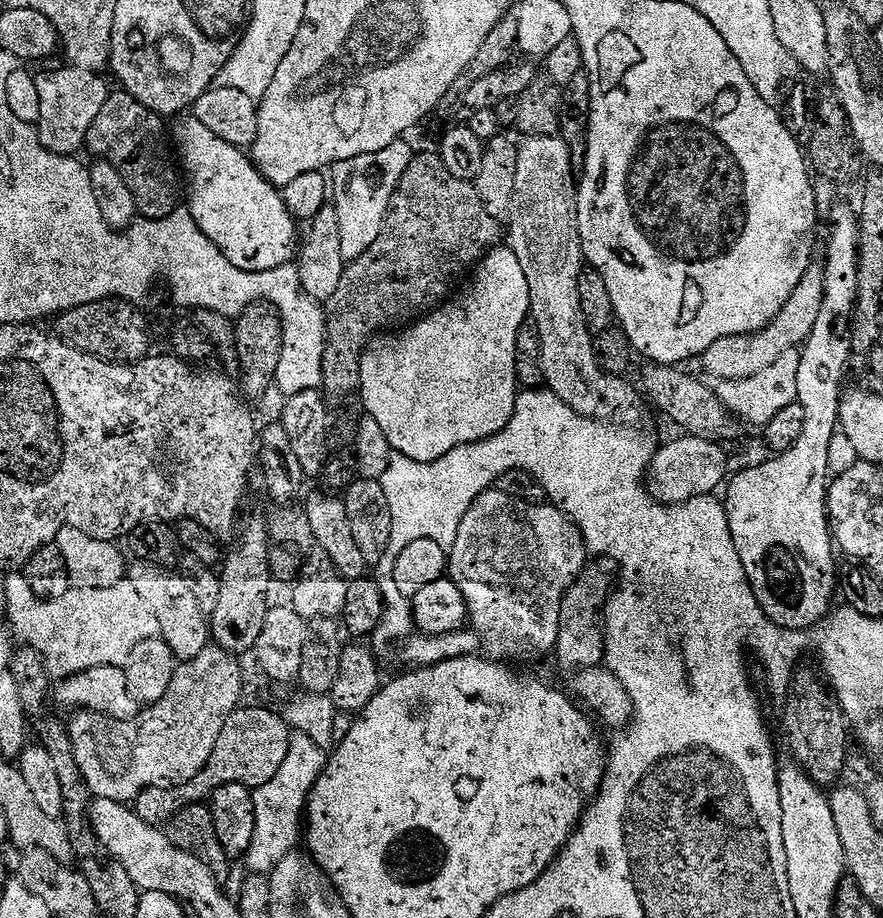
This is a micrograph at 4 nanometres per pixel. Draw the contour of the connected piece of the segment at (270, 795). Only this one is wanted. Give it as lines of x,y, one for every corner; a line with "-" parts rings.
296,732
289,742
289,752
272,780
252,792
254,806
254,838
246,853
247,871
267,874
287,856
297,851
296,843
302,840
302,817
306,812
312,788
324,773
326,752
302,732

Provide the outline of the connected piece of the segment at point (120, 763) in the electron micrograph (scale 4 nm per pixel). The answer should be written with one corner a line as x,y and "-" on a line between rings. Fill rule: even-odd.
204,648
193,660
177,667
166,694
149,710
141,711
130,721
120,721
120,732
100,732
100,728
76,728
76,743
71,747
76,771
89,797
96,802
128,804
147,788
175,786
192,780
203,770
214,750
221,720
233,704
240,704
241,661
221,648

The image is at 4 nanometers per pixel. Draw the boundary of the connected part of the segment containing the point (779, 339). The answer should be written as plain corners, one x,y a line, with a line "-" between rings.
820,262
809,264
802,282
794,290
794,294
782,306
782,310
762,332
751,335
732,336
714,342
705,350
702,363
716,382
728,380
755,380
767,368
773,367
783,355
795,353
814,330
814,322
818,322
818,310
824,301
824,265

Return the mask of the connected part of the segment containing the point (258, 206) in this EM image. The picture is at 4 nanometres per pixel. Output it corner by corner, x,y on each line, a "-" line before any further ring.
194,114
177,115
171,121
170,136
186,177
188,213
220,253
243,272
272,272
293,263
298,256
297,221
286,210
283,195
264,179
249,157
235,144
222,142
206,130

